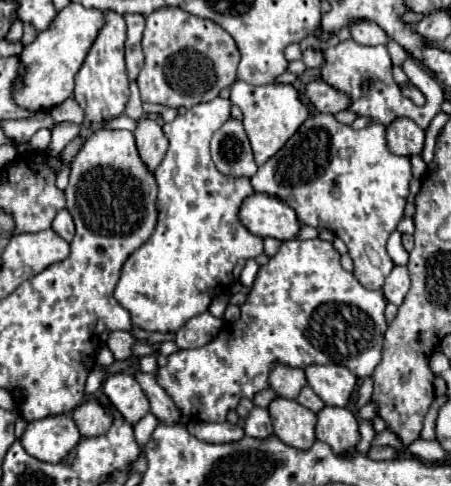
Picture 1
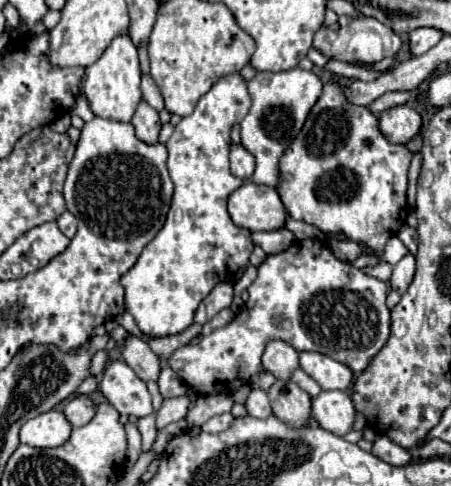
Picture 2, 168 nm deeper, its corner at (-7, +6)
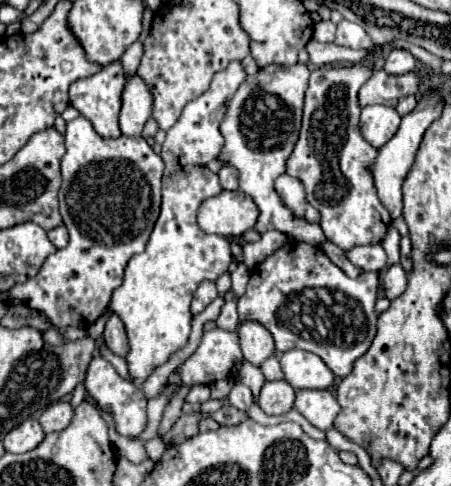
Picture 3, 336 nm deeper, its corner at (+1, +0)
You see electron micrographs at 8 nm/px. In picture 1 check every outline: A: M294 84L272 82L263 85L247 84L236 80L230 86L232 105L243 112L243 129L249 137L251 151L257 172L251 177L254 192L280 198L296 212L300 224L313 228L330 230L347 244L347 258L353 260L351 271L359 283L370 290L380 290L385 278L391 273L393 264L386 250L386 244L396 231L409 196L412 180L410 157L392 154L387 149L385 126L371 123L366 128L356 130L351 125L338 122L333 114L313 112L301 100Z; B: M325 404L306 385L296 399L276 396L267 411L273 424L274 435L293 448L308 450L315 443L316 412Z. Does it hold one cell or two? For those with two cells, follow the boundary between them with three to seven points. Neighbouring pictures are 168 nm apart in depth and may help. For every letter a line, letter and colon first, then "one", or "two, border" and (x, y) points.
A: two, border (310, 115), (286, 142), (258, 167)
B: two, border (296, 398), (310, 411), (315, 413)

